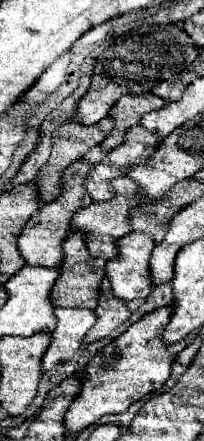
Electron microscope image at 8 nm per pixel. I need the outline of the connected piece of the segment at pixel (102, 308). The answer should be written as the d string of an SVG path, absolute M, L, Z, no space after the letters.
M107 276L101 282L101 298L99 298L99 304L97 304L95 312L97 312L97 324L85 336L85 340L83 340L85 344L107 338L115 328L119 328L131 316L131 312L127 308L127 302L113 294L111 282L109 282Z

